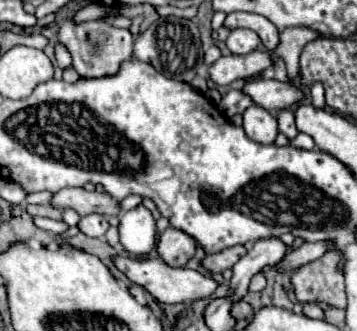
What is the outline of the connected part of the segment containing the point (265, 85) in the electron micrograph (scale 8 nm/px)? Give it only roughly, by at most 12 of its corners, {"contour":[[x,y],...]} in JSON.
{"contour":[[248,80],[242,92],[272,114],[294,106],[302,92],[278,80]]}

